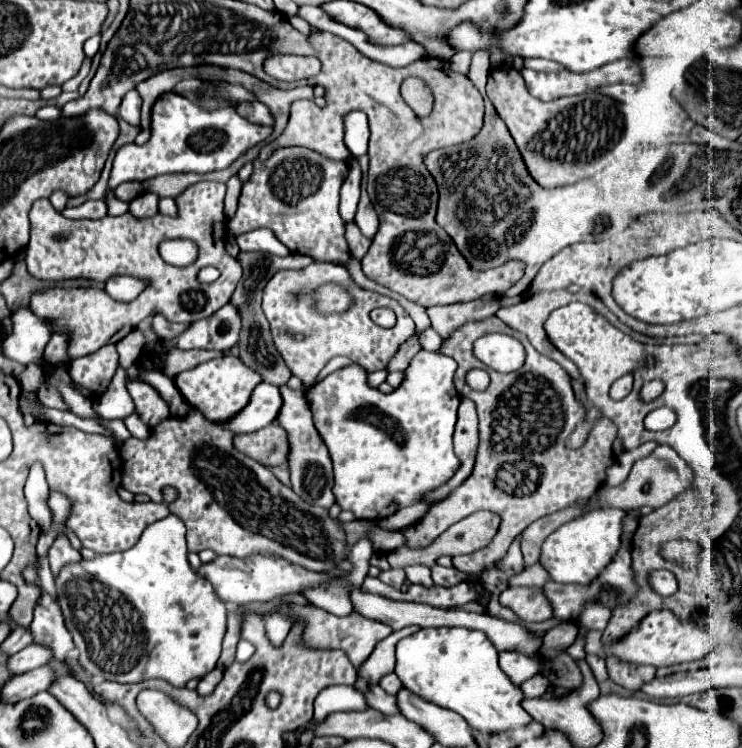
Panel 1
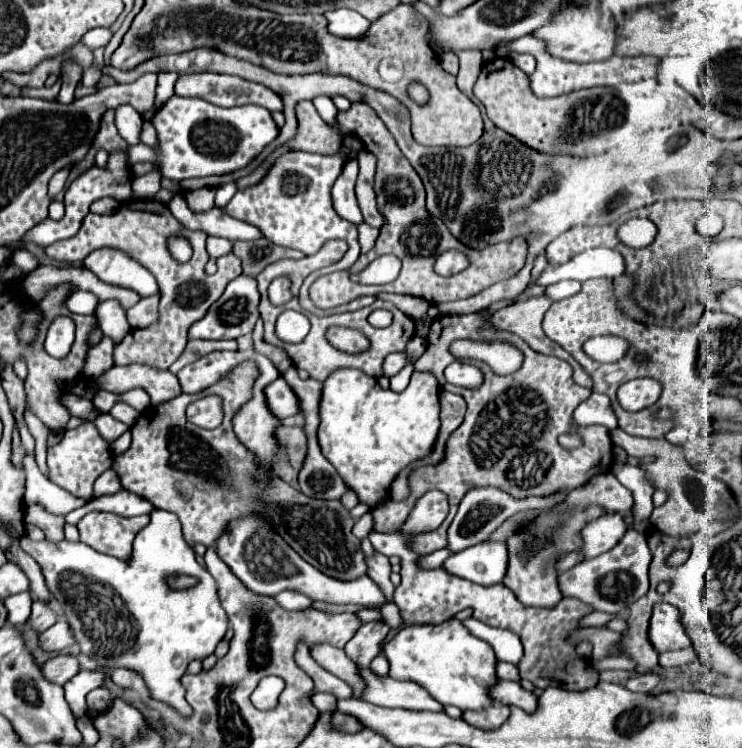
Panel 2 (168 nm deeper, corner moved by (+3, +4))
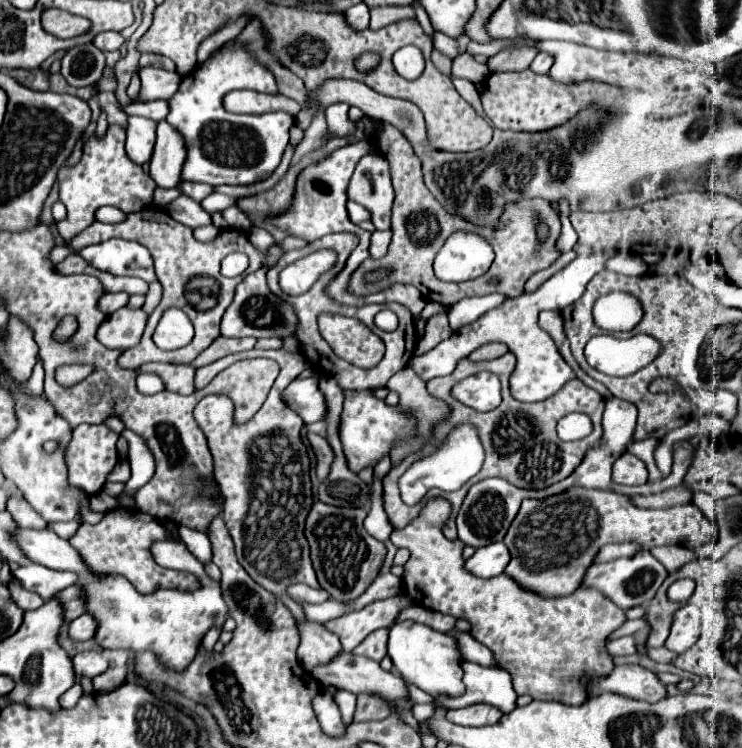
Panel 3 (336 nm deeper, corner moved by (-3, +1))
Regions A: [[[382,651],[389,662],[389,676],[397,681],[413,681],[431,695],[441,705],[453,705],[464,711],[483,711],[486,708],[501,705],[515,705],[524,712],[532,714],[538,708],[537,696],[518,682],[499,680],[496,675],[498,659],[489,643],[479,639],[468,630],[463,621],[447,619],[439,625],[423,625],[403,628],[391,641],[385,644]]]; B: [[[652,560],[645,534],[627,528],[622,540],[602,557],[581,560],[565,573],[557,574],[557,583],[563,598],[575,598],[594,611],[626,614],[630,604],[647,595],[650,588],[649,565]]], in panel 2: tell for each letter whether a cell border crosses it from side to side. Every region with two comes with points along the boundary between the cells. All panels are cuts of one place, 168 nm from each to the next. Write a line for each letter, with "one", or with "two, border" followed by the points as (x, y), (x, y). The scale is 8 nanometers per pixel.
A: two, border (499, 680), (490, 690), (490, 694), (501, 704)
B: one

